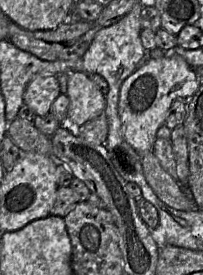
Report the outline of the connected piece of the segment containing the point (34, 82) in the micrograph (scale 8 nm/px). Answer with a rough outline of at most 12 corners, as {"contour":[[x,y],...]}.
{"contour":[[37,73],[23,100],[46,116],[60,94],[56,75]]}

